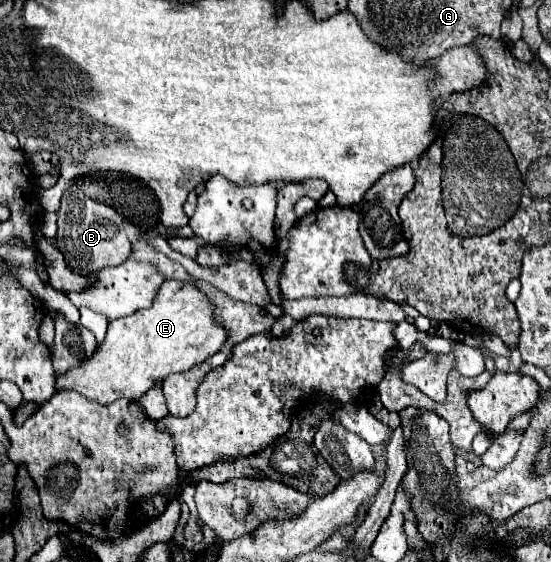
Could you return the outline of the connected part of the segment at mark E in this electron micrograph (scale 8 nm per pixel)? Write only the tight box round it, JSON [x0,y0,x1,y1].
[56,280,226,404]

